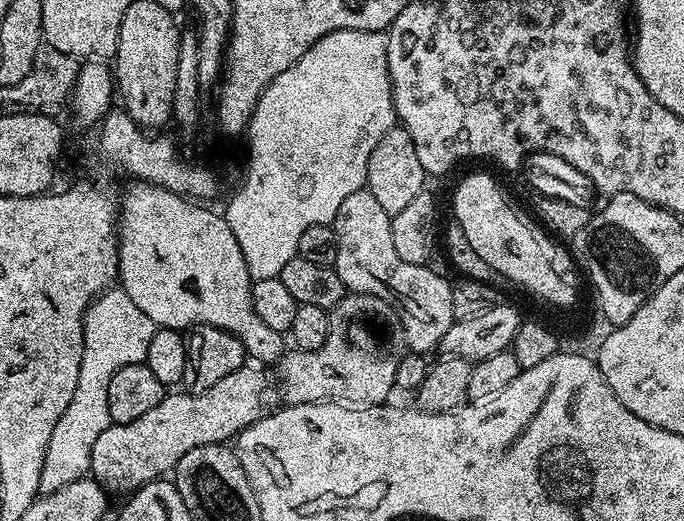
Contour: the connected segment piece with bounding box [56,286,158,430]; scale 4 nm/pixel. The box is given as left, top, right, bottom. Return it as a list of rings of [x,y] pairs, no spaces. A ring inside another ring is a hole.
[[[109,286],[92,301],[91,306],[84,312],[84,349],[82,350],[82,370],[78,370],[78,386],[74,386],[74,398],[70,406],[58,418],[57,429],[64,428],[92,428],[99,430],[108,427],[110,421],[108,418],[108,395],[110,394],[110,378],[122,370],[122,366],[131,364],[142,364],[147,361],[148,351],[150,350],[150,338],[154,338],[157,330],[157,324],[138,306],[134,306],[130,294],[126,294],[123,288],[119,286]]]

